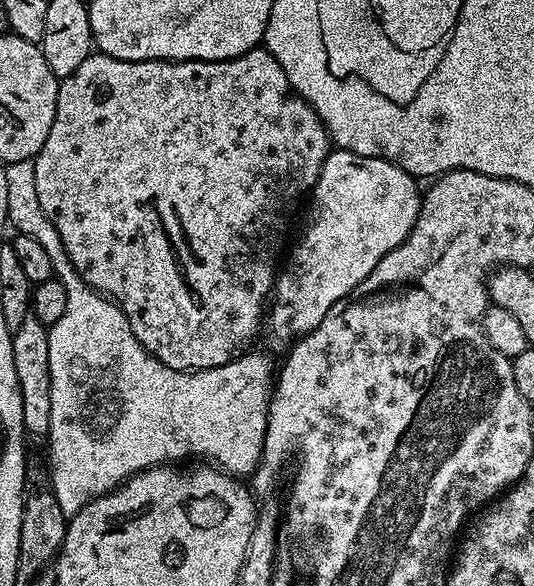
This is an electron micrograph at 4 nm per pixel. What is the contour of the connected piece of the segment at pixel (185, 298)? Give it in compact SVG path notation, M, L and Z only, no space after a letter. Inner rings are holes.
M266 47L254 48L232 60L118 60L112 56L92 54L85 58L85 62L81 62L81 66L77 66L77 70L73 70L73 74L62 77L59 81L57 110L53 114L53 126L49 126L49 138L45 138L45 146L41 146L41 150L34 158L37 202L41 202L41 210L47 215L49 222L53 222L57 234L61 234L61 242L69 254L69 262L73 262L73 266L89 287L100 292L108 300L112 300L125 314L133 334L137 334L137 342L141 342L141 346L145 346L145 350L149 350L161 362L165 362L165 366L169 366L173 370L204 372L207 368L225 366L231 360L236 359L244 350L250 349L254 345L251 343L254 342L255 335L259 332L259 324L261 328L264 323L265 309L268 307L269 297L275 286L277 269L281 264L279 251L282 250L283 239L287 236L287 219L290 218L295 203L302 196L304 199L314 188L317 178L321 174L321 166L332 148L331 138L327 135L327 127L323 125L319 115L309 106L309 102L305 102L292 90L289 78L285 78L285 70L281 70L277 58L273 58L273 54L269 54Z

